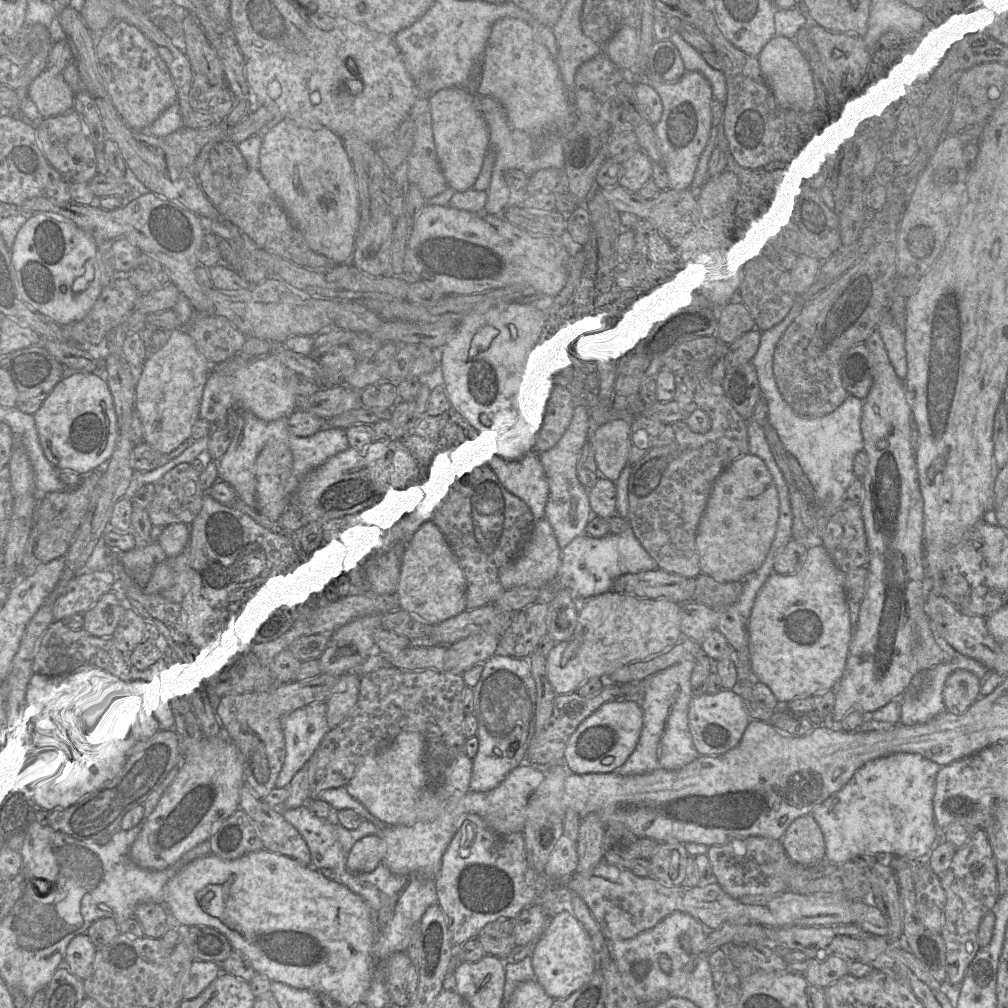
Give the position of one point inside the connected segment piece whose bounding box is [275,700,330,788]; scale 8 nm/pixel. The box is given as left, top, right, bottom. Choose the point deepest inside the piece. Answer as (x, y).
(304, 728)

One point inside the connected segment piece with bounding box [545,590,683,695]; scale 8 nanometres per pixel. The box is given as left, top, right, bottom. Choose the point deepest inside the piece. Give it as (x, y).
(613, 629)

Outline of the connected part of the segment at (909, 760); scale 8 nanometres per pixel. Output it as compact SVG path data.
M899 752L866 762L841 790L811 812L824 836L825 860L842 864L864 854L920 858L930 853L941 838L933 811L936 776L940 769L941 765L916 753Z

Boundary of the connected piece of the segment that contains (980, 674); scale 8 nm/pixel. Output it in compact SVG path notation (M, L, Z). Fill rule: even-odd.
M959 654L951 662L938 664L933 668L917 674L899 698L889 701L886 705L872 712L865 722L854 731L866 732L883 730L890 728L897 723L908 726L922 724L945 712L946 708L943 701L943 689L945 682L949 675L958 669L969 670L976 674L978 678L984 679L981 681L981 696L991 694L1001 684L1005 676L991 671L975 659Z

